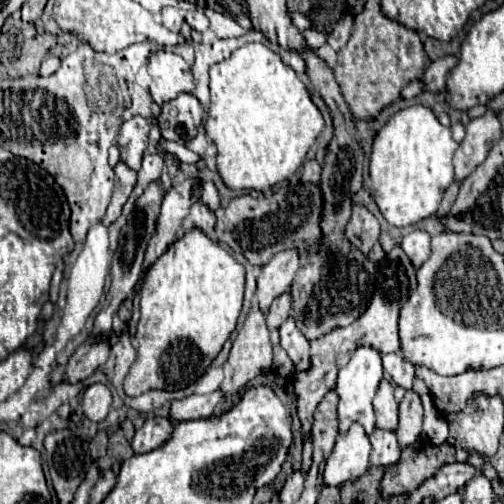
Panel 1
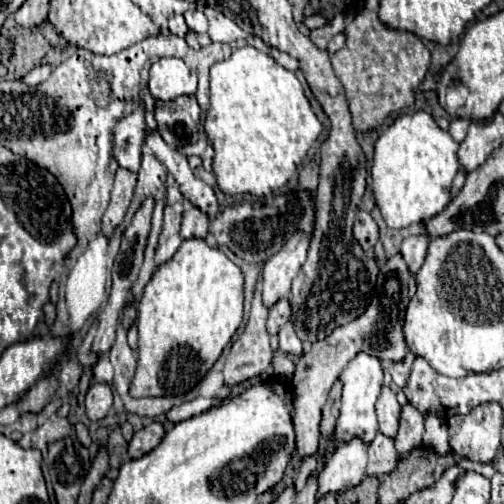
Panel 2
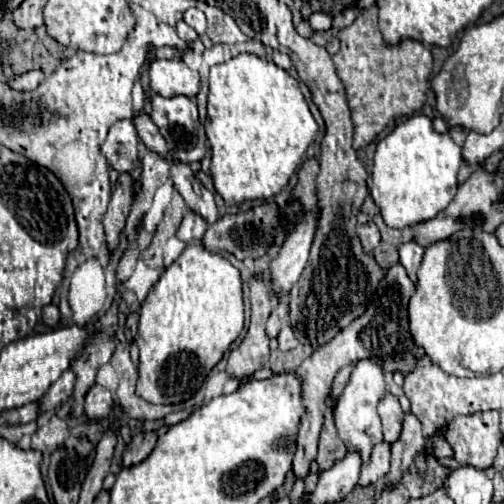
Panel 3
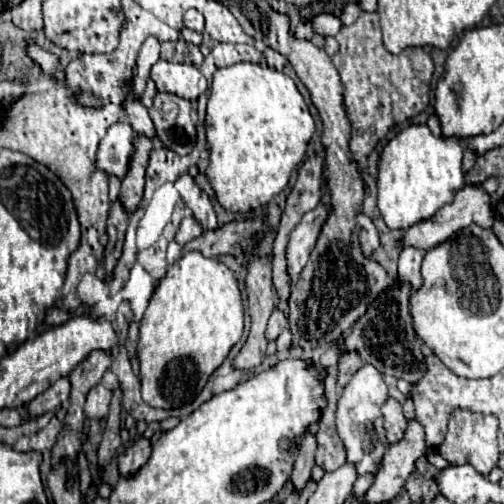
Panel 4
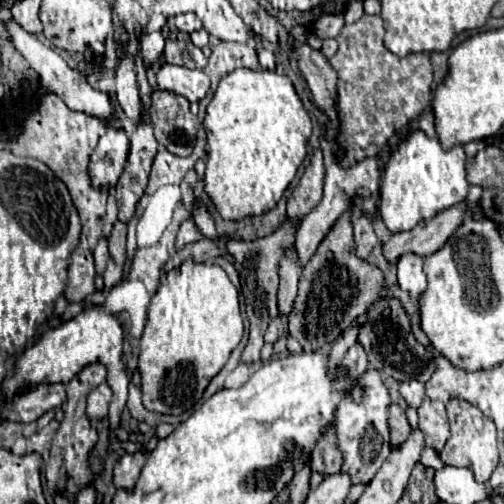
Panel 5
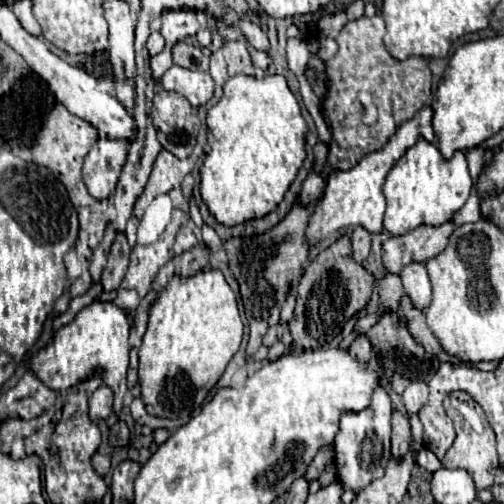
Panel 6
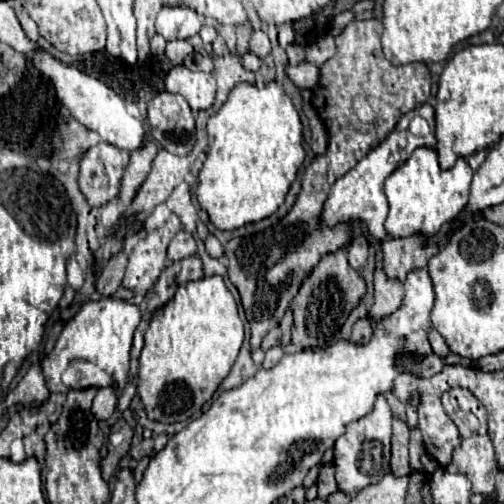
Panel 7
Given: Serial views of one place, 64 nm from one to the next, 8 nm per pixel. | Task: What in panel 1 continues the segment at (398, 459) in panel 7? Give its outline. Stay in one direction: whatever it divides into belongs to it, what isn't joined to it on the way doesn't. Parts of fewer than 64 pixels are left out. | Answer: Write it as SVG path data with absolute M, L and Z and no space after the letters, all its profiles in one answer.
M388 380L380 382L380 388L374 396L374 412L376 412L376 428L396 430L398 424L398 402L394 400L394 388Z

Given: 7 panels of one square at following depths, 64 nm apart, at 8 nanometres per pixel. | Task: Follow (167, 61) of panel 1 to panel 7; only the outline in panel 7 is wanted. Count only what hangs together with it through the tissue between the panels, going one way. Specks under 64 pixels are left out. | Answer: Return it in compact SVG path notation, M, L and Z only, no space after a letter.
M174 66L166 74L166 90L186 98L194 112L208 110L216 100L216 80L206 72L192 72L186 66Z

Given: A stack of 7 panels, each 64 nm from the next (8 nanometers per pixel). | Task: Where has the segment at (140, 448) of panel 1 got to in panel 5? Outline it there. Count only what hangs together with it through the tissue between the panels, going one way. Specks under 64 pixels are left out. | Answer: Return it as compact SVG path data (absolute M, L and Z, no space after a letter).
M126 454L118 460L118 464L114 466L114 486L116 488L124 488L128 492L132 492L136 480L138 480L138 474L142 470L146 462L146 454Z

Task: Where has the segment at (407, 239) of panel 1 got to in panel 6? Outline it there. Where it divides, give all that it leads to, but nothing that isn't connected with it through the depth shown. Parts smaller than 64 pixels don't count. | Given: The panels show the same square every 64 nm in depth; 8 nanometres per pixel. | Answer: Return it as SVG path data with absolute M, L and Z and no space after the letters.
M412 262L402 270L400 278L402 278L404 290L410 296L412 304L424 312L432 300L432 286L430 286L426 266L420 262Z

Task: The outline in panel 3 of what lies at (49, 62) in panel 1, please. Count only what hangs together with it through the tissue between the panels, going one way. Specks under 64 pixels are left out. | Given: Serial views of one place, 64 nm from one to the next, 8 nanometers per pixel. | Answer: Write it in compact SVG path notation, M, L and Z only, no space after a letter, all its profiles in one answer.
M42 70L29 71L21 76L15 77L8 82L8 85L17 91L32 91L45 80Z

